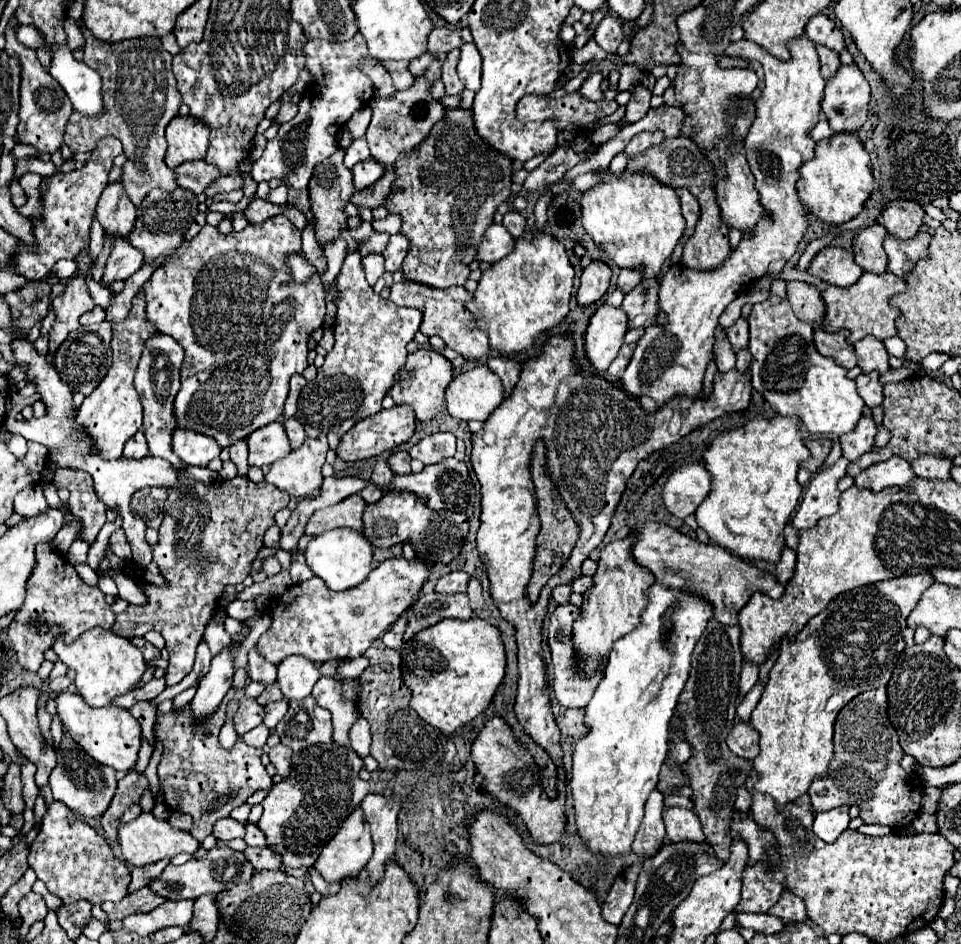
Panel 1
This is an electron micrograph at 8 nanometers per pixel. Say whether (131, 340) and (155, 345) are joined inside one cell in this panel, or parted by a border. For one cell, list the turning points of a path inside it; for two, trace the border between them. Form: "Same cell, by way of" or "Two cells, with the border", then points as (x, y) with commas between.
Two cells, with the border (143, 424), (143, 406), (134, 384), (134, 378), (144, 349), (144, 342), (150, 336), (155, 335), (157, 331)

